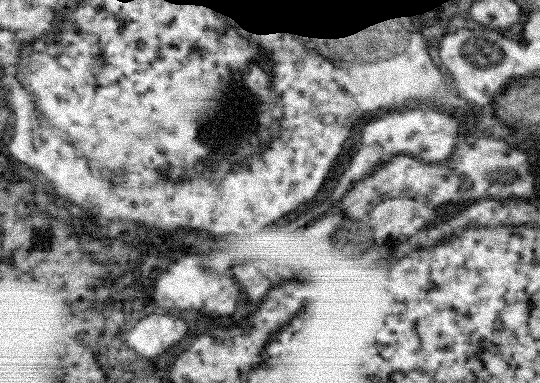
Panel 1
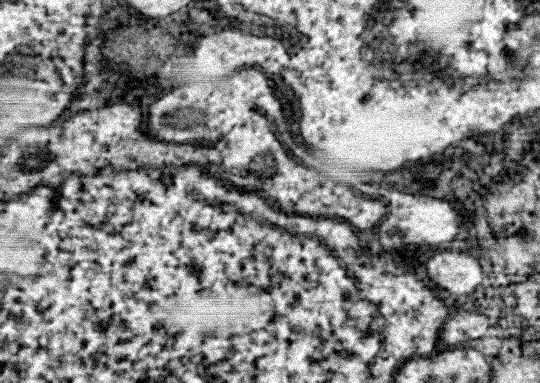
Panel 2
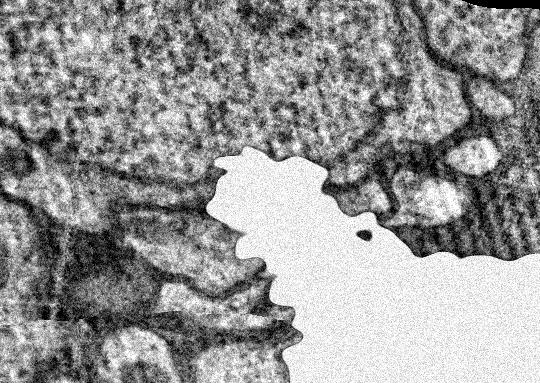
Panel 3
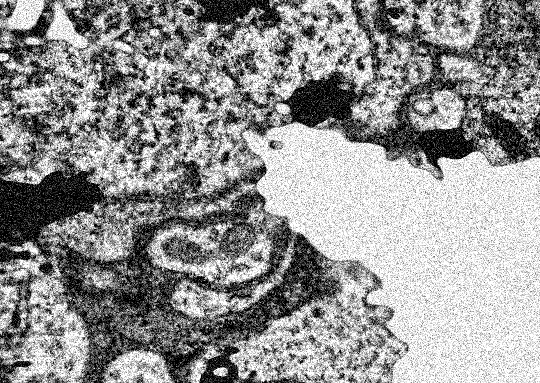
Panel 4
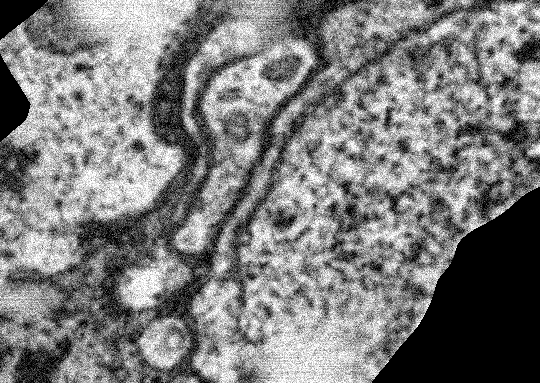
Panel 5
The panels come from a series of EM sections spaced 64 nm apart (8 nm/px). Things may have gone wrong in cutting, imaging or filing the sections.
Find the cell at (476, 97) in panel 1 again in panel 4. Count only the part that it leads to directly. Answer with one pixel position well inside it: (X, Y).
(138, 380)

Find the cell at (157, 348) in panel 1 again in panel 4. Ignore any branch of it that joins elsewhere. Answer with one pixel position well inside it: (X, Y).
(445, 119)

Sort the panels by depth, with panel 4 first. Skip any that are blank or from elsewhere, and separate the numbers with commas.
4, 5, 2, 3, 1

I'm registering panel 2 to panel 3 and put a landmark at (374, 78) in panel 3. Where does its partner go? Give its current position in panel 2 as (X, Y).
(345, 332)

